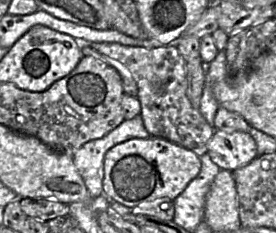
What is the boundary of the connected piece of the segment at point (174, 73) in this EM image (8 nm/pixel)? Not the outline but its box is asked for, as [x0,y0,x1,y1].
[77,40,250,156]

